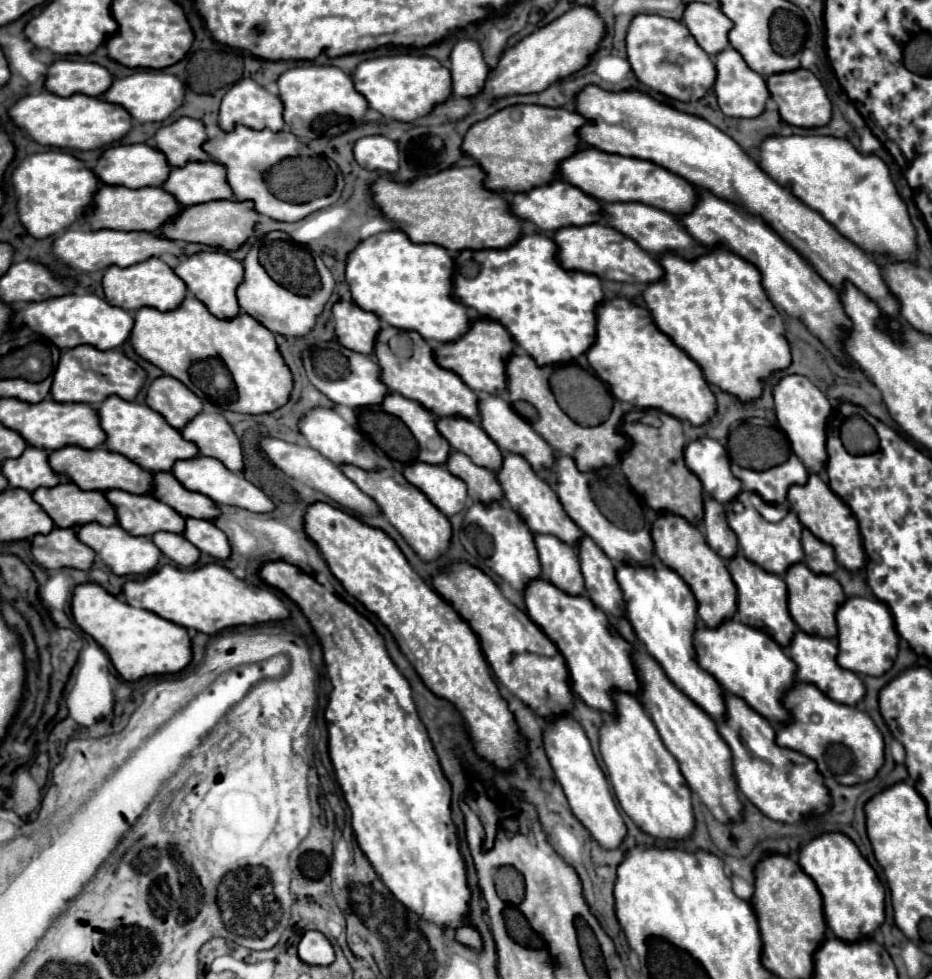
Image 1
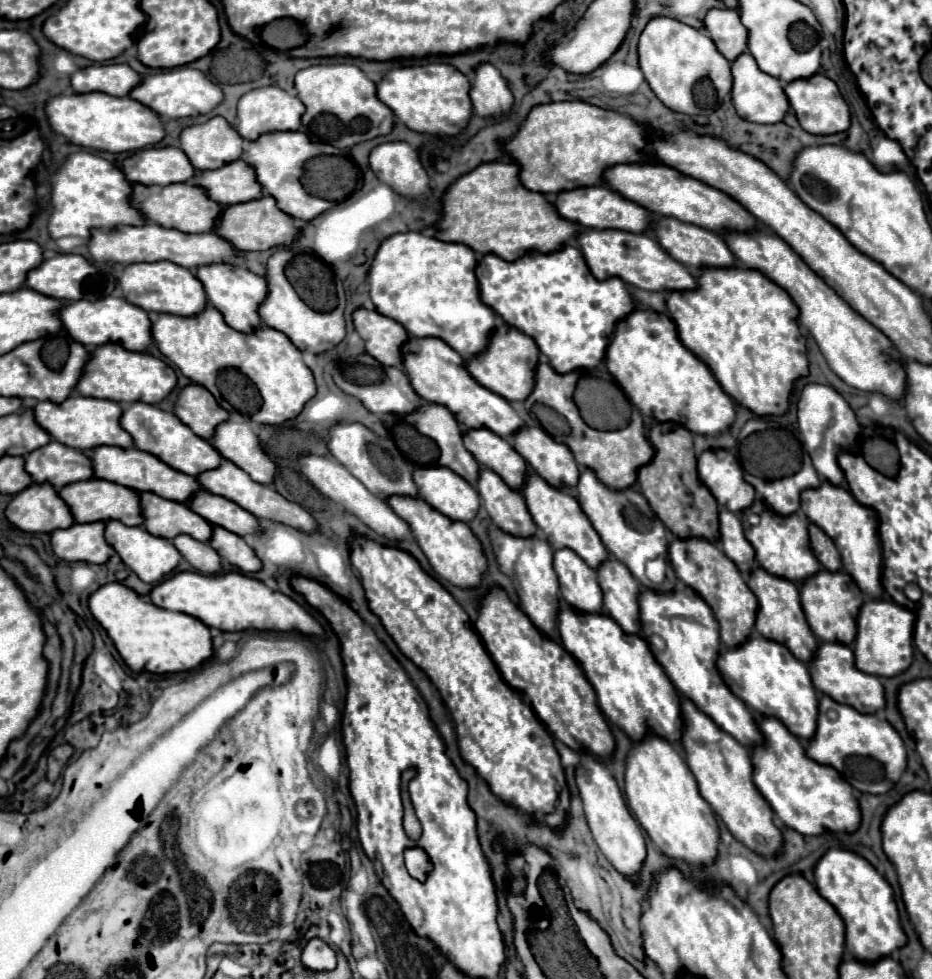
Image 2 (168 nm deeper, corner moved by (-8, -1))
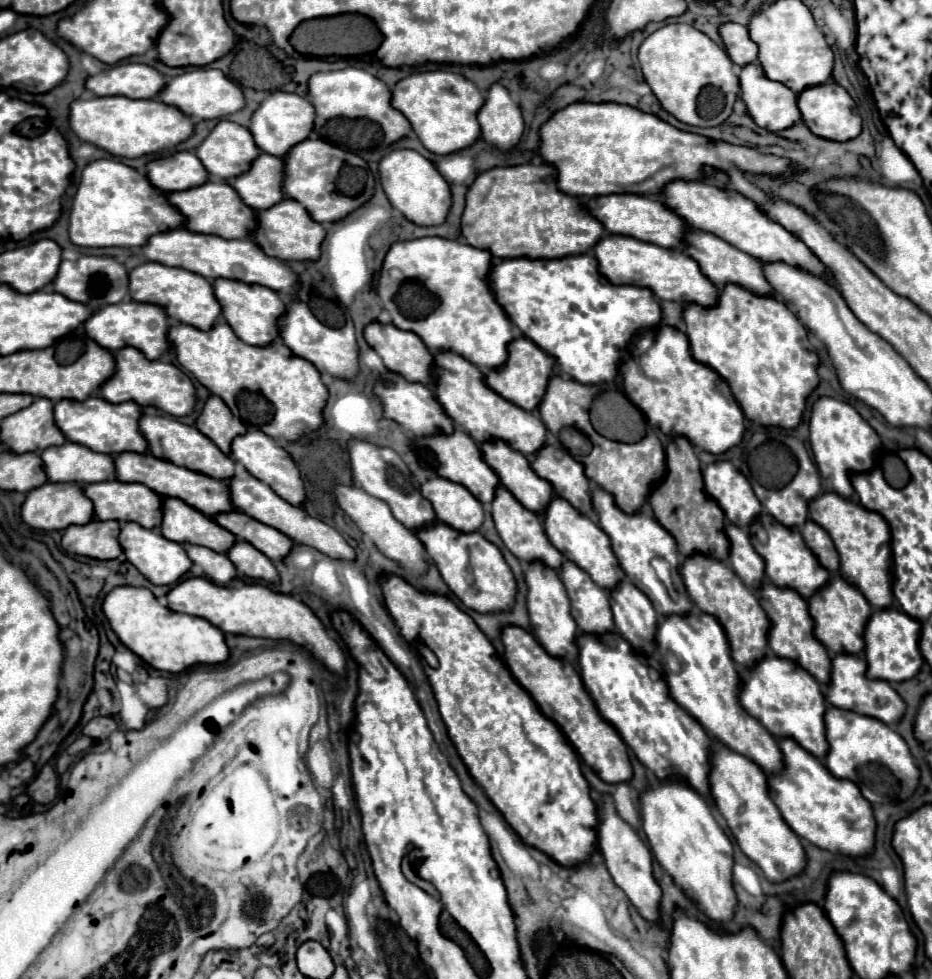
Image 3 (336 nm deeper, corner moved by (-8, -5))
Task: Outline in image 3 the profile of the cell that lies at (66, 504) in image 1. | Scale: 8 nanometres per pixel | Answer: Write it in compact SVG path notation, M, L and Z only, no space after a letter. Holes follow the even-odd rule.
M95 482L85 486L87 498L95 504L95 516L99 520L119 520L119 522L139 522L143 528L159 528L163 520L163 498L145 484L137 482Z

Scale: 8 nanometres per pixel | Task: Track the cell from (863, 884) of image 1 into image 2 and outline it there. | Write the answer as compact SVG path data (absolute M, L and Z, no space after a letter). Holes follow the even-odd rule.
M839 848L827 850L815 866L815 884L819 894L829 900L843 918L845 946L851 956L873 960L873 956L889 956L907 942L889 882L863 856Z

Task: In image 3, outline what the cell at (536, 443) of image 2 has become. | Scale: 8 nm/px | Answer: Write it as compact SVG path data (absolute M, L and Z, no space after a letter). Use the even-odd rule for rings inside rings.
M543 446L533 460L533 470L537 476L551 482L553 492L575 506L583 516L595 518L591 504L591 484L583 472L583 466L561 448Z

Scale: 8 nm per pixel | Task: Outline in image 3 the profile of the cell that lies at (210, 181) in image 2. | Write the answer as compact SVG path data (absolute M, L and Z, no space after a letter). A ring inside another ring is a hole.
M261 154L251 170L237 176L233 188L239 192L243 202L255 210L267 210L285 198L285 160L269 154Z

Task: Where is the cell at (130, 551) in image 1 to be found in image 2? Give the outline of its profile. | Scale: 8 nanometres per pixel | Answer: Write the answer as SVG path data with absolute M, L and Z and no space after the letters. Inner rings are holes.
M109 520L107 526L105 526L105 540L107 544L119 554L119 558L143 580L143 582L149 582L149 584L155 584L159 582L165 574L169 574L177 562L181 560L181 554L177 552L177 548L171 544L171 540L165 540L165 538L157 538L157 536L151 536L143 526L125 526L117 520Z

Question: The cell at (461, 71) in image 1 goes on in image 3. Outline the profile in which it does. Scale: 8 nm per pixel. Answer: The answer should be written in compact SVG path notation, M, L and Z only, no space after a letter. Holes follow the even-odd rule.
M501 84L489 88L485 104L477 116L485 142L501 152L509 152L519 144L523 136L523 116Z

